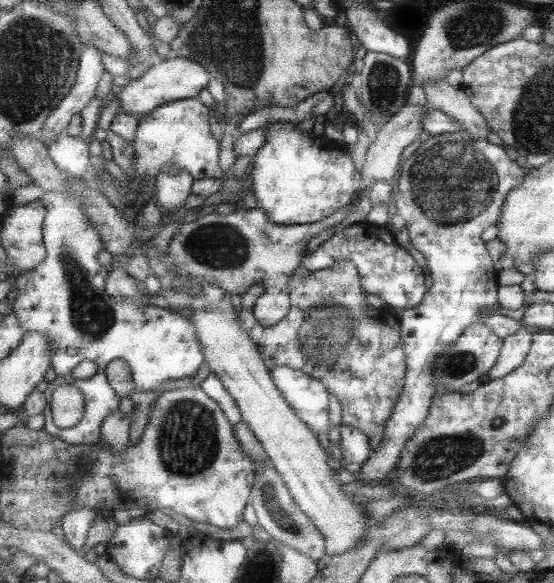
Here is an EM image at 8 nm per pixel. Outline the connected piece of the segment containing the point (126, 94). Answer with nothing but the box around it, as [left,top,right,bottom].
[116,57,212,119]

